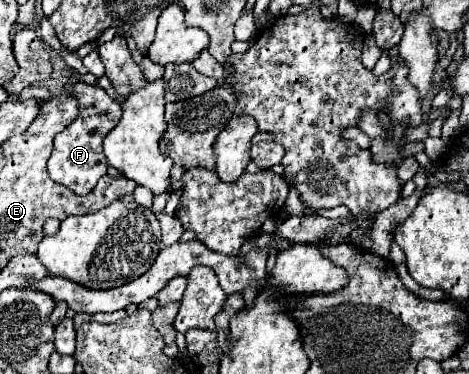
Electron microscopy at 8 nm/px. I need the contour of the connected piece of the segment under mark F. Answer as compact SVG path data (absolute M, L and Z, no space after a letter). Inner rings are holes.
M83 82L73 86L73 96L79 102L79 118L55 136L55 148L49 158L49 176L51 180L65 184L75 194L85 196L95 188L97 180L107 174L101 144L103 138L117 126L117 120L121 118L121 106L111 96L107 96L101 86L89 86Z

